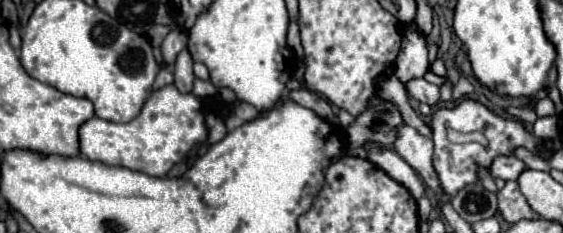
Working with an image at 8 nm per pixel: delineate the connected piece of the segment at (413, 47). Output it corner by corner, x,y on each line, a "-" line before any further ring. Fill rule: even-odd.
411,21
405,25
401,51
395,59
395,75
407,83
411,77
423,77
429,69
427,59
427,39
419,31
417,23

